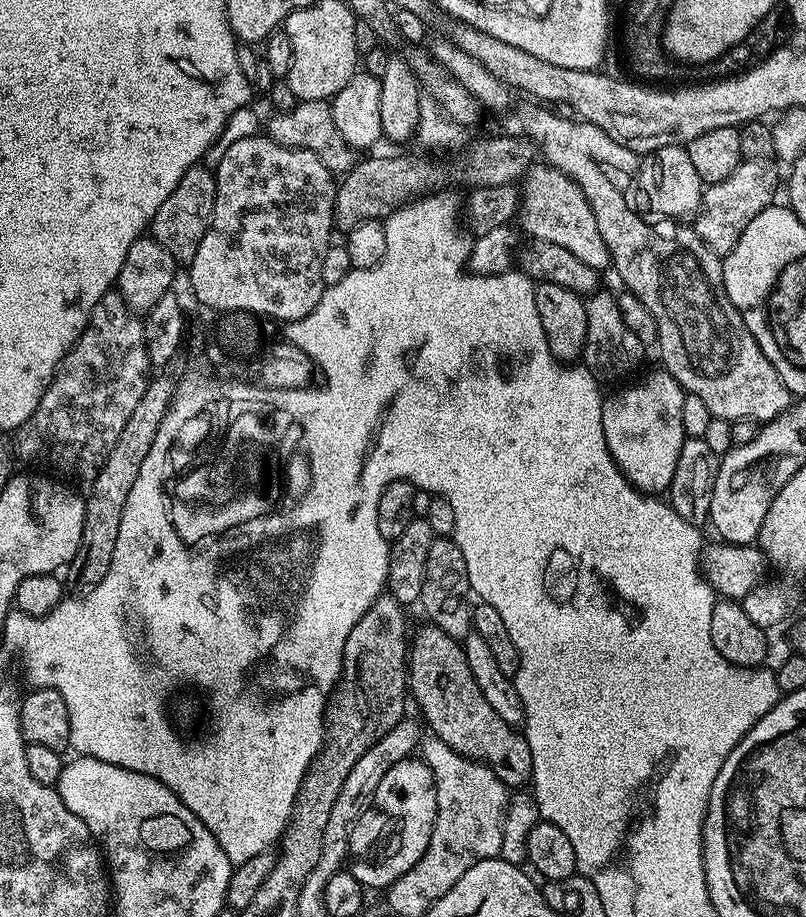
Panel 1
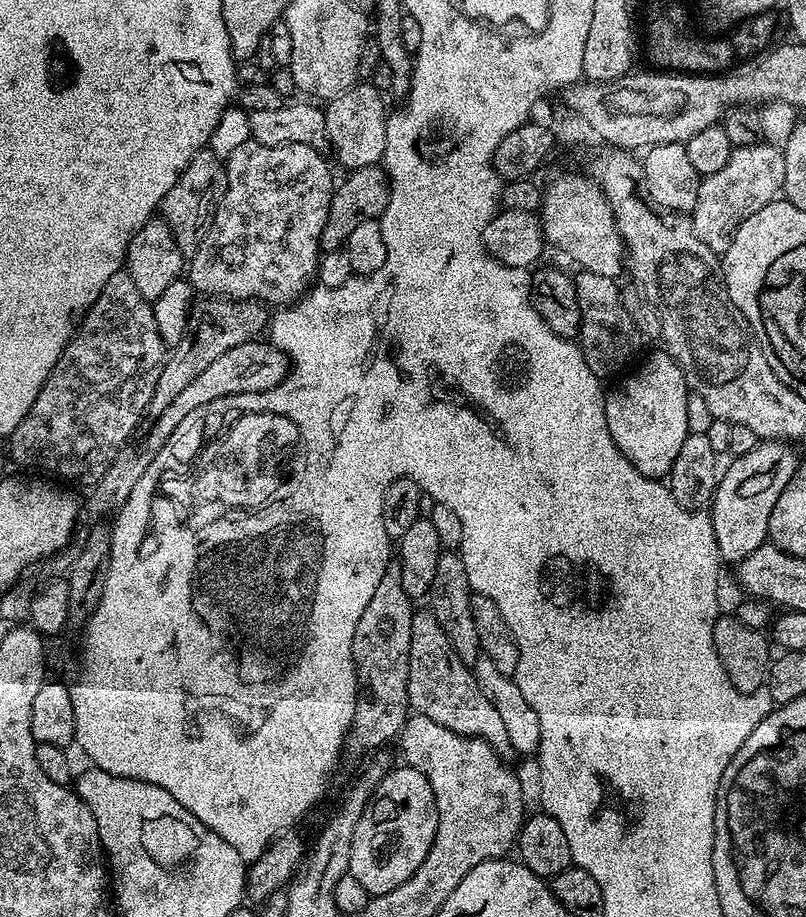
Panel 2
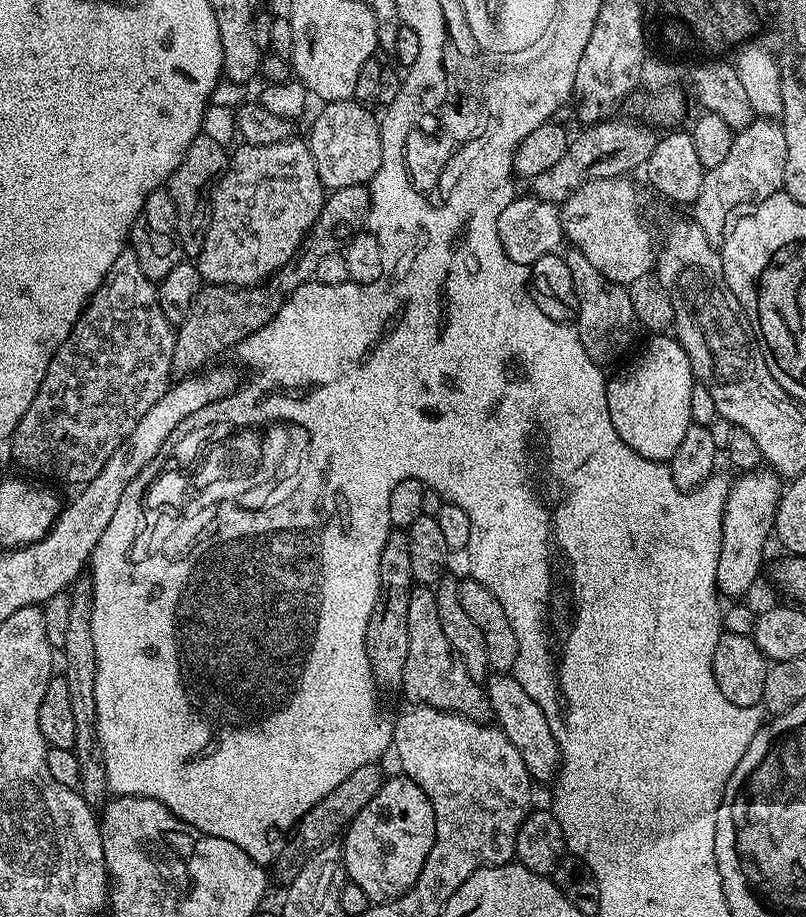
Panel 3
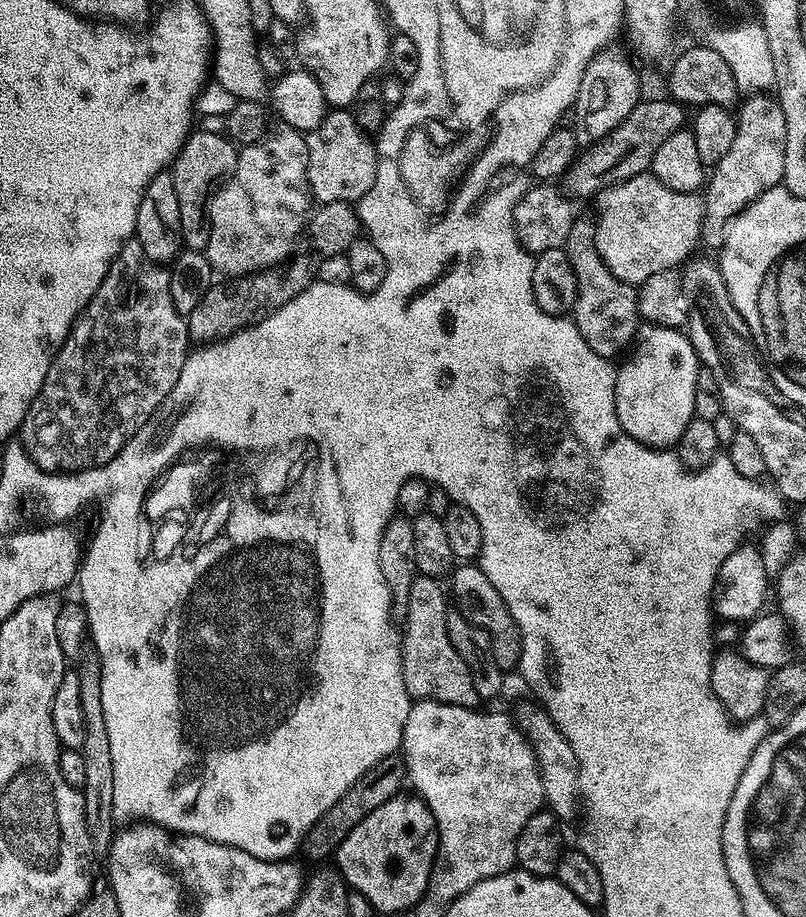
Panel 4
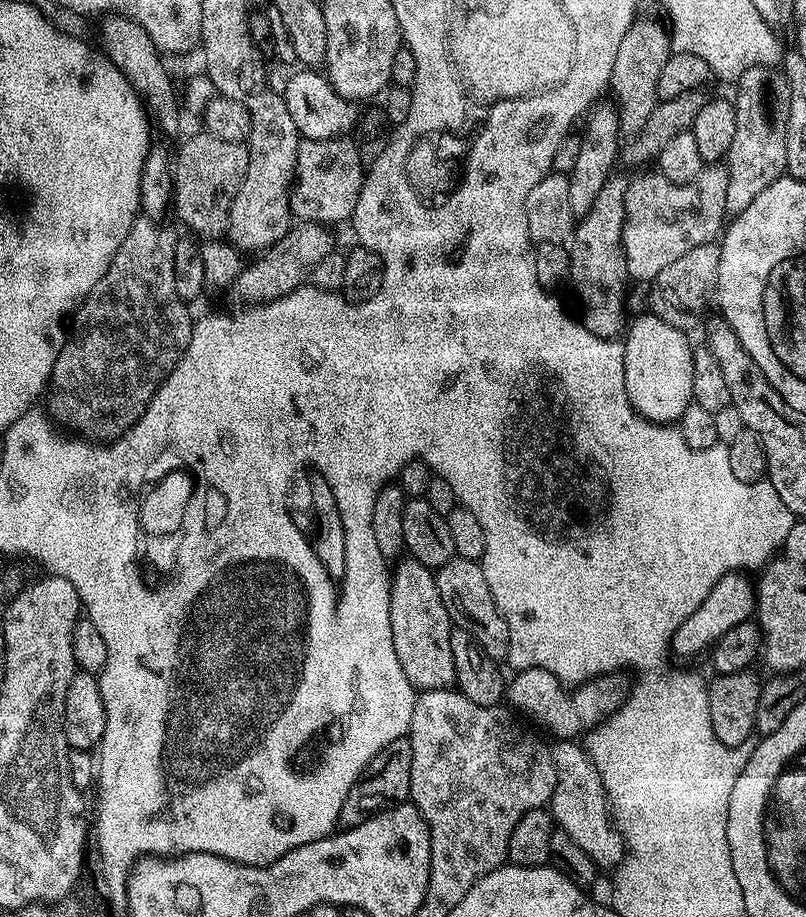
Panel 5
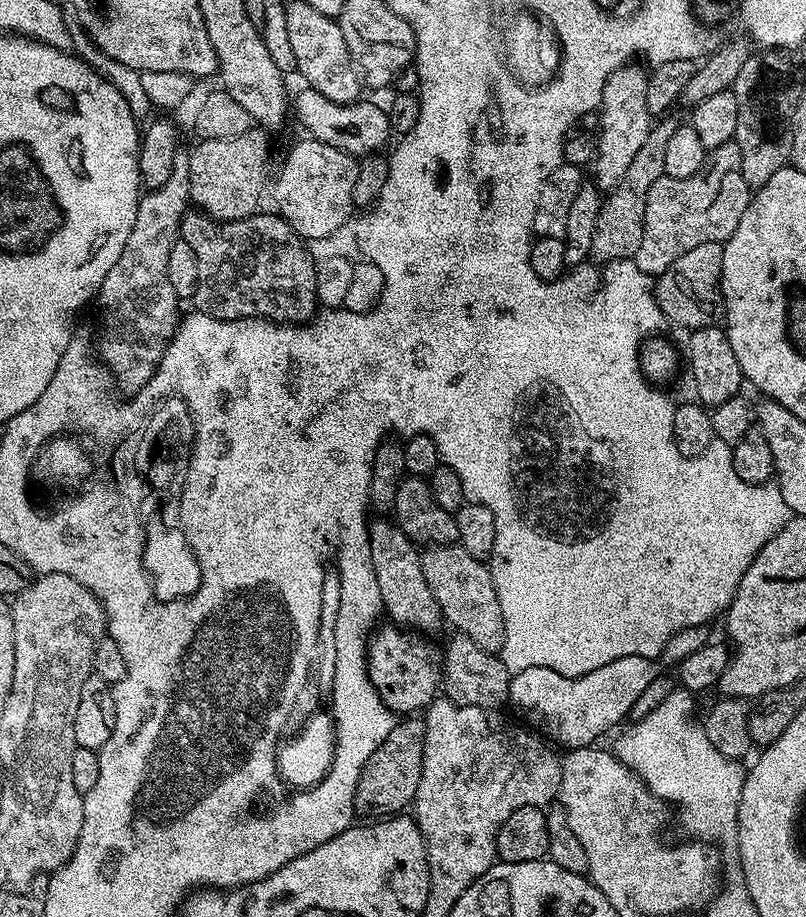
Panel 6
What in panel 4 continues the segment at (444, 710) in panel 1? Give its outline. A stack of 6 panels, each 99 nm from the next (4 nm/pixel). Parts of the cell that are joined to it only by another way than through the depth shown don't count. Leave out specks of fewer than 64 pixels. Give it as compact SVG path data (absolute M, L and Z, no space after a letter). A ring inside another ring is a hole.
M417 575L412 581L408 611L402 616L402 678L406 682L408 695L417 701L437 700L454 706L476 708L481 703L481 698L474 690L474 682L470 678L470 670L466 670L466 662L458 658L458 650L454 650L450 642L447 617L450 604L446 599L445 589L443 592L440 584L441 581L434 576Z

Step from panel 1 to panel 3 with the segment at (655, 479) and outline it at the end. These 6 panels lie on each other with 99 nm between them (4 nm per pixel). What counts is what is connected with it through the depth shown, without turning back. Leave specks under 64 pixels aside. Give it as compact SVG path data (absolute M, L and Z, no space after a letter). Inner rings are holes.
M656 334L652 341L640 352L640 357L629 368L624 368L616 377L608 380L606 390L606 406L610 406L610 422L614 422L614 430L618 430L618 438L630 446L644 460L671 461L674 450L682 443L686 430L692 425L690 414L690 390L694 383L690 358L686 350L672 334Z

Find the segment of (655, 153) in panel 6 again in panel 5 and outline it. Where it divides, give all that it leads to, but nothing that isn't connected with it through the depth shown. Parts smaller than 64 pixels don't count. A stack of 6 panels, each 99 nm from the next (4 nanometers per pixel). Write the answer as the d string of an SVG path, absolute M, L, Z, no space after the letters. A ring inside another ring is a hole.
M609 176L598 198L594 198L594 206L590 206L586 215L579 217L570 237L570 285L576 291L580 308L584 311L582 323L586 330L595 332L603 340L619 337L626 328L624 291L630 285L630 277L622 246L622 230L629 181L628 176Z

